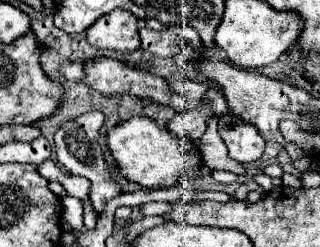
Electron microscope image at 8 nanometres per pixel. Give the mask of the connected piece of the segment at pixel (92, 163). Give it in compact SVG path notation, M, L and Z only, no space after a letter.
M87 112L79 118L73 118L71 122L65 122L63 126L59 126L59 130L55 132L55 150L57 150L57 160L59 164L73 176L83 176L91 182L91 192L89 192L89 198L91 198L91 204L97 212L103 210L103 206L121 194L119 186L115 184L115 180L111 178L109 174L109 168L105 164L105 158L103 158L103 150L101 146L97 144L97 136L99 136L99 128L103 126L103 120L105 116L101 112Z

